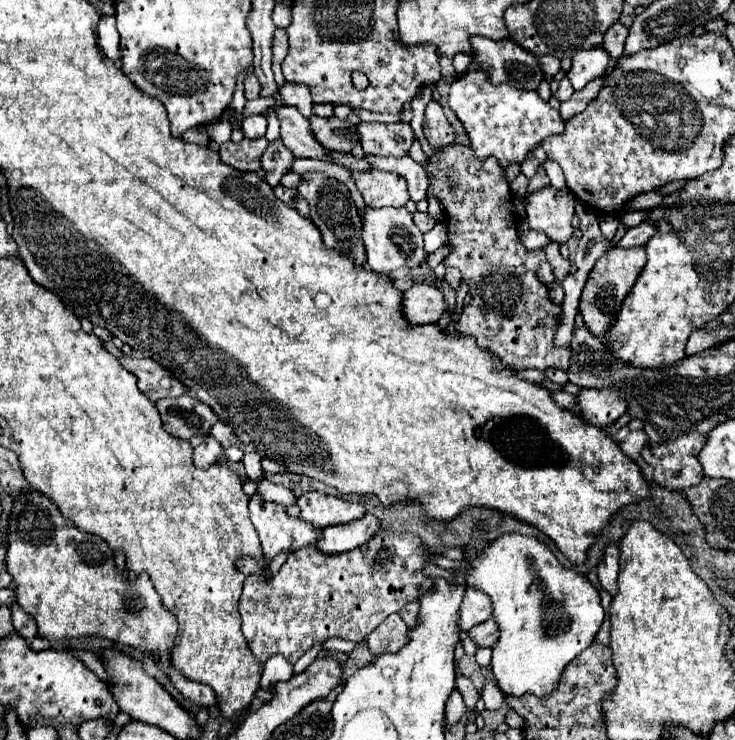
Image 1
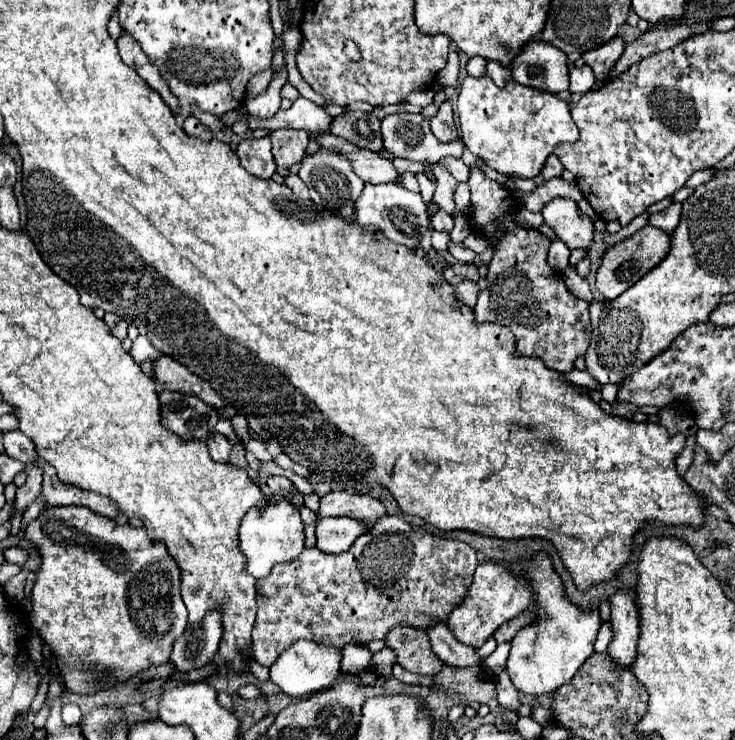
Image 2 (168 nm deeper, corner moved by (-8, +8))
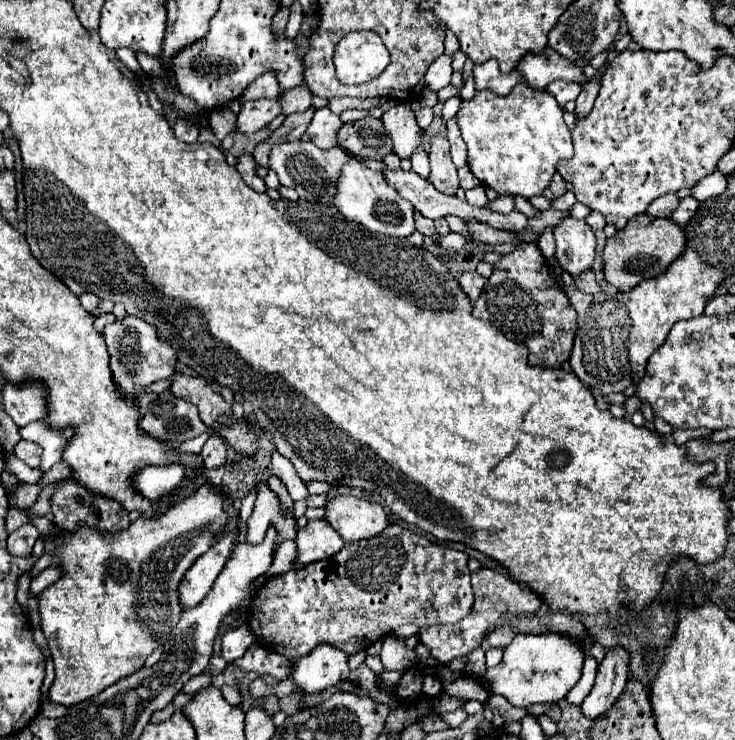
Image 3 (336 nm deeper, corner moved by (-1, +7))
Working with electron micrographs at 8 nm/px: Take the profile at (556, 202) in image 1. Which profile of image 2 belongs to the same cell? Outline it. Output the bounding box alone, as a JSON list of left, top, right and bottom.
[542,198,594,248]

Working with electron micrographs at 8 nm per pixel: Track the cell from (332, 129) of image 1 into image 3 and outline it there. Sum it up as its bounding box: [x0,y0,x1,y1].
[339,117,393,159]

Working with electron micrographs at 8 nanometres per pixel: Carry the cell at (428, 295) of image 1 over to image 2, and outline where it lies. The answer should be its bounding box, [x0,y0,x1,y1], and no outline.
[450,278,478,308]

